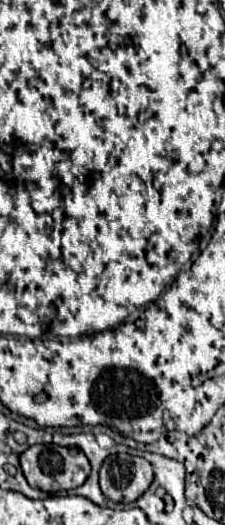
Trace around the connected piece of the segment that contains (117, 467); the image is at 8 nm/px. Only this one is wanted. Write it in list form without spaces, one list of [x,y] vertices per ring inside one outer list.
[[[110,454],[102,468],[100,468],[100,488],[104,496],[108,496],[112,502],[134,502],[140,494],[148,490],[152,484],[152,466],[148,460],[140,456],[130,456],[130,454]]]

